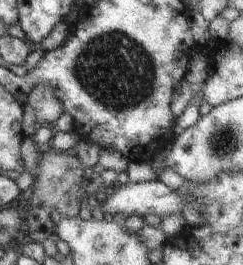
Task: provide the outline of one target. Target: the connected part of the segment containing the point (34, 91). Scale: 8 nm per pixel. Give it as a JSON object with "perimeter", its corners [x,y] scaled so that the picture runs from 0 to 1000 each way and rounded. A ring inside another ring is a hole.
{"perimeter":[[[185,313],[128,332],[111,355],[111,385],[144,415],[160,472],[218,475],[263,426],[255,385],[230,366],[222,340]]]}

